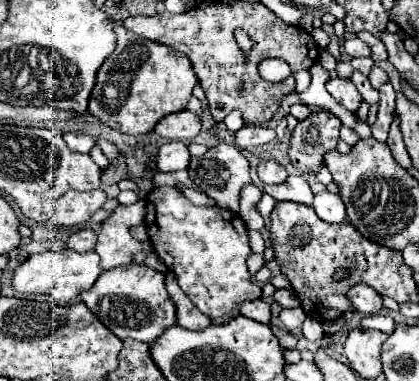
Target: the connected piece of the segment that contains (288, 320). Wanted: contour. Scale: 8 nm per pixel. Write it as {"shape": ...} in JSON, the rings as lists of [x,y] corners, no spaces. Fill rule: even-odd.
{"shape":[[[283,308],[281,310],[281,322],[283,322],[283,326],[285,326],[285,330],[289,330],[289,332],[293,332],[295,328],[299,328],[301,324],[303,324],[303,320],[307,318],[305,316],[305,312],[303,312],[303,308]]]}

